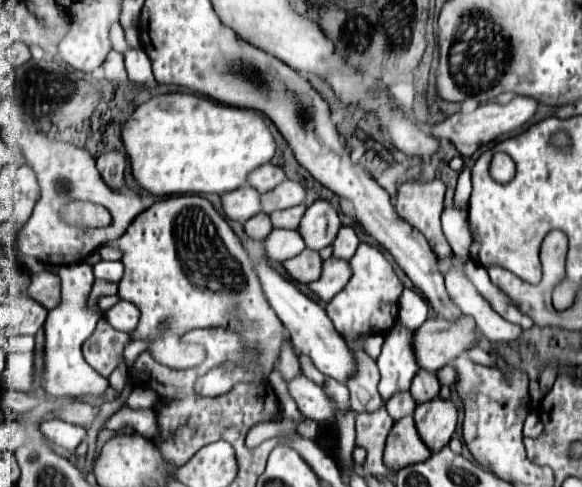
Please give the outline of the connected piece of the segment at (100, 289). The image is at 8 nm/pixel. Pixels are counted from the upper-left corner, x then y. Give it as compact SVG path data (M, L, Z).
M97 279L97 281L93 283L93 291L91 291L91 295L89 295L89 301L91 301L91 305L93 305L93 307L97 307L95 299L97 299L99 295L115 295L117 292L117 284L103 281L103 279Z

